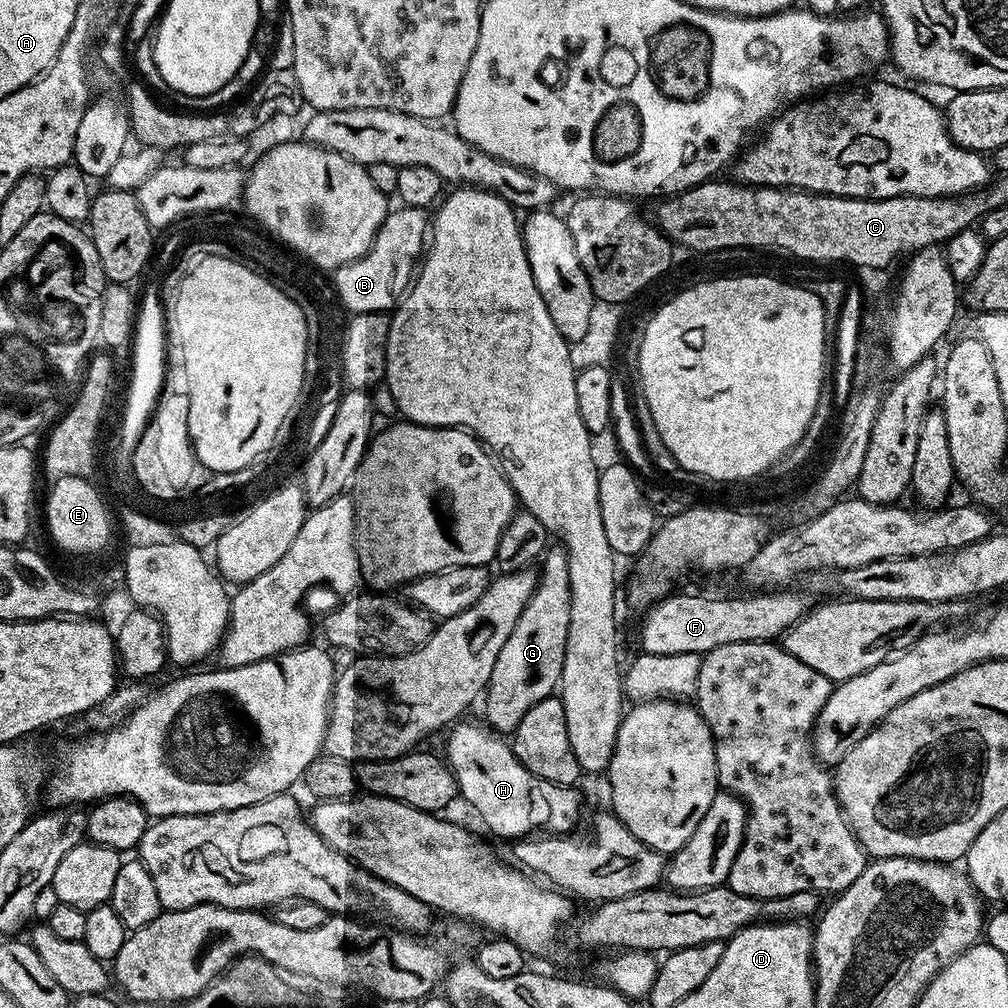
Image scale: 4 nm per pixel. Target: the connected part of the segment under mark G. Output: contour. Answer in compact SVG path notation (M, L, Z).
M549 547L538 568L534 594L514 630L510 630L510 638L506 638L506 646L502 646L498 653L498 662L494 662L494 674L490 674L482 705L483 719L492 731L501 734L515 732L530 706L557 691L566 658L566 634L570 634L571 601L568 554L563 547Z

